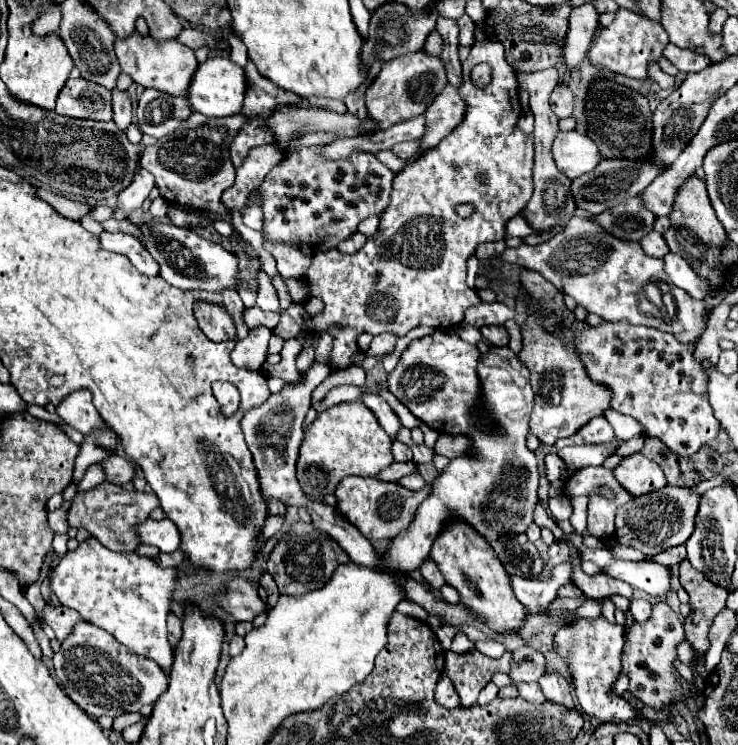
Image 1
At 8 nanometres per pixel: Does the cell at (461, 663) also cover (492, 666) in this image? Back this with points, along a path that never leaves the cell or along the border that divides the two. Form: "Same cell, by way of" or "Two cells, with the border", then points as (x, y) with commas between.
Same cell, by way of (461, 661)

